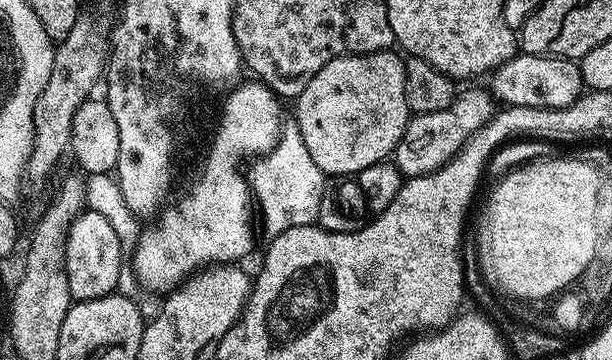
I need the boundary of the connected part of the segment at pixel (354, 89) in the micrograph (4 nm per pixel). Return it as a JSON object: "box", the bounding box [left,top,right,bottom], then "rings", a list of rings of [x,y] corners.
{"box":[293,50,409,177],"rings":[[[395,50],[366,52],[364,56],[338,56],[333,62],[321,66],[313,78],[309,78],[309,86],[301,90],[294,104],[293,120],[299,125],[301,138],[305,138],[305,150],[309,150],[309,158],[313,158],[313,162],[317,162],[317,166],[328,177],[354,177],[365,170],[365,166],[387,160],[405,134],[409,109],[405,98],[404,57]]]}

